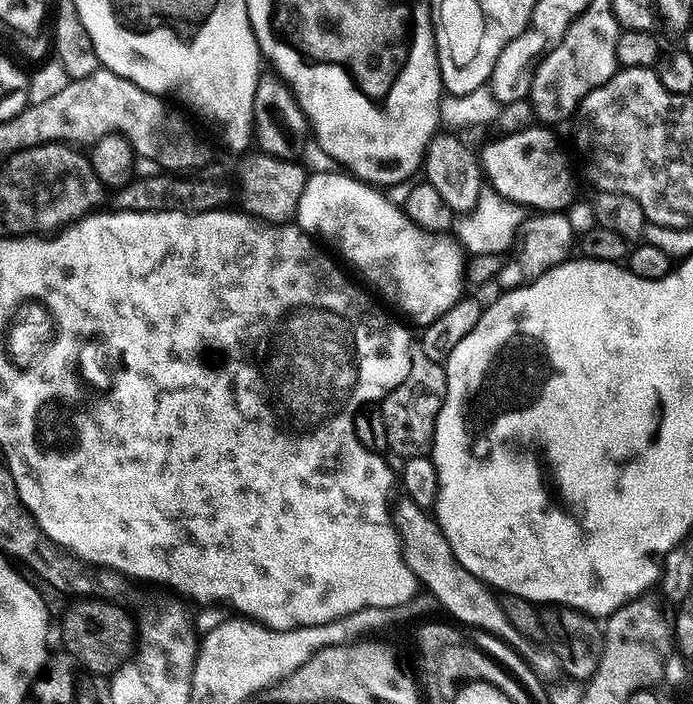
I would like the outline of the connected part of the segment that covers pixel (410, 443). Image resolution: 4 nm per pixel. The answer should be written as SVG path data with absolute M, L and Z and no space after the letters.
M419 346L413 347L410 358L410 374L379 405L382 418L386 418L388 452L409 460L415 456L427 456L432 450L434 430L440 423L442 402L446 398L448 379L444 364L434 362Z

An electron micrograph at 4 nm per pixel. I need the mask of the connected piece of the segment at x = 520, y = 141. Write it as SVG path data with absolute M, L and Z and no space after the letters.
M533 126L505 131L492 140L478 157L490 188L536 212L564 212L573 203L572 168L551 127Z

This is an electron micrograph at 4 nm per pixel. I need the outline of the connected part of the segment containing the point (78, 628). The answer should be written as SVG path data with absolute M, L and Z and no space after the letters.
M84 598L73 603L62 617L64 623L63 647L72 655L81 669L89 668L93 677L111 677L123 664L132 659L138 648L138 624L128 617L127 607L107 600Z

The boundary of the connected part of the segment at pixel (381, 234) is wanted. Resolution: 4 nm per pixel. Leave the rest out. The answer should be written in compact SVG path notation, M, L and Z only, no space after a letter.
M313 171L309 175L302 198L298 198L294 217L296 227L313 238L319 238L325 245L333 244L389 300L389 305L397 304L414 323L426 326L442 318L442 314L446 314L446 310L465 295L466 256L461 245L451 235L420 228L409 219L399 203L391 204L380 193L383 191L379 187L340 172Z

